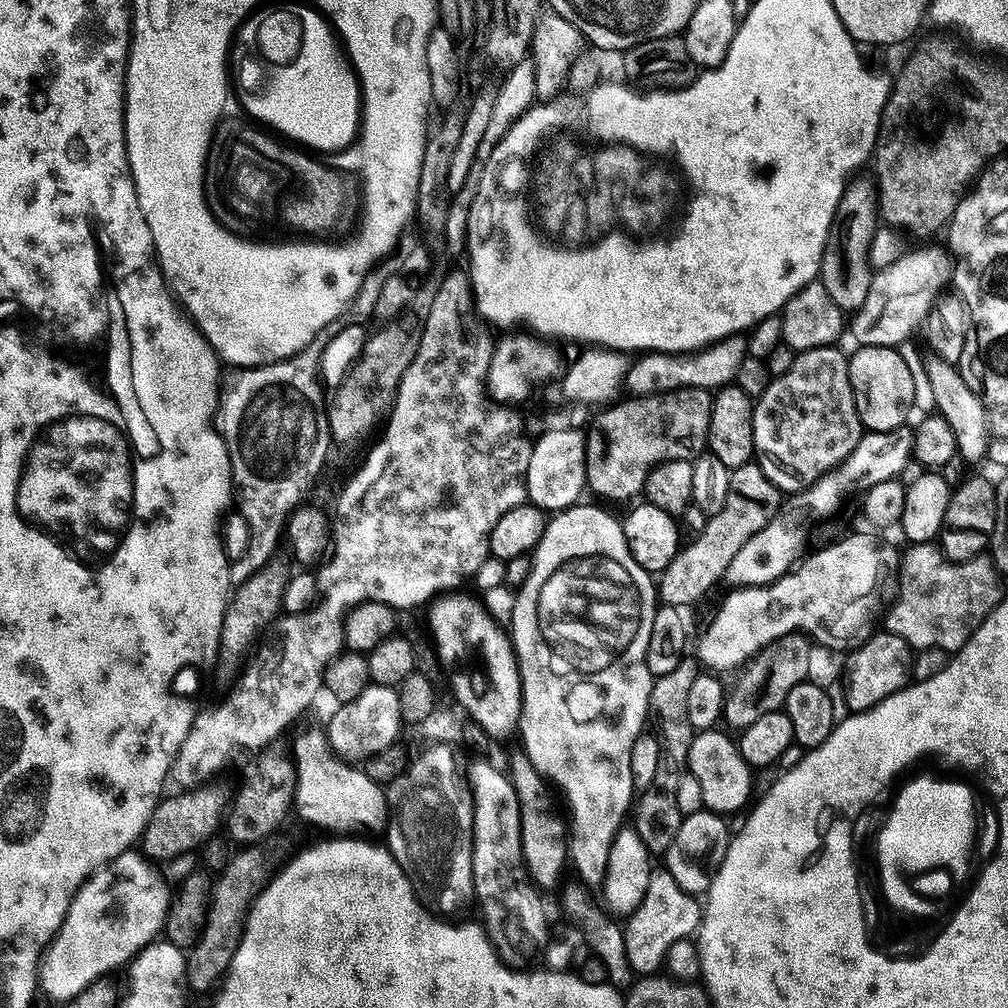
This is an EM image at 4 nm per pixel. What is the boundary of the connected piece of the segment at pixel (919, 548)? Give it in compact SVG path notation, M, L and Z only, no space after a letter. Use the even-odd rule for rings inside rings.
M932 542L913 544L905 549L898 560L892 605L890 600L882 616L883 627L890 634L898 634L913 650L941 648L955 654L972 637L974 630L978 630L983 621L980 616L986 619L994 606L998 606L996 585L1002 582L1001 573L992 576L994 572L984 568L984 561L989 558L984 554L975 560L953 564Z

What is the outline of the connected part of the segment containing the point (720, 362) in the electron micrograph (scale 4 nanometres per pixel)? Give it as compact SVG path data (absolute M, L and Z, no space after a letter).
M743 335L728 336L717 344L709 344L689 354L671 354L668 352L649 352L633 359L623 378L623 387L629 388L633 397L653 396L663 392L673 392L679 388L706 388L715 390L735 381L738 368L750 348Z

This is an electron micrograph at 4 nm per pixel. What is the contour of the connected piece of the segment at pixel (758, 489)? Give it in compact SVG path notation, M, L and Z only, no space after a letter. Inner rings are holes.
M749 462L731 469L728 473L728 489L726 502L722 502L722 510L718 514L707 517L703 521L697 540L692 540L683 545L680 551L666 566L666 570L658 576L658 600L660 604L669 604L681 610L687 609L687 604L700 600L716 583L724 580L726 566L730 566L734 554L774 518L780 509L782 493L775 488L762 474L760 465Z

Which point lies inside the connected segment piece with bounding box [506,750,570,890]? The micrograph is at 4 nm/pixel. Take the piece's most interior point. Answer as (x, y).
(546, 847)

